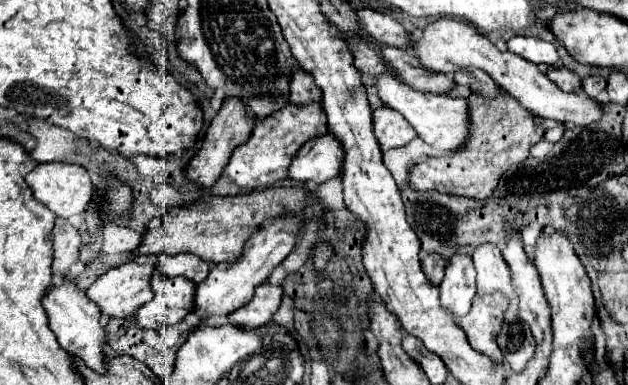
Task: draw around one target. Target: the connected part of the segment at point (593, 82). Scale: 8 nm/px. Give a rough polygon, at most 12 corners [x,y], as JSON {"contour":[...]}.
{"contour":[[585,77],[581,81],[589,97],[599,97],[607,81],[603,77]]}

